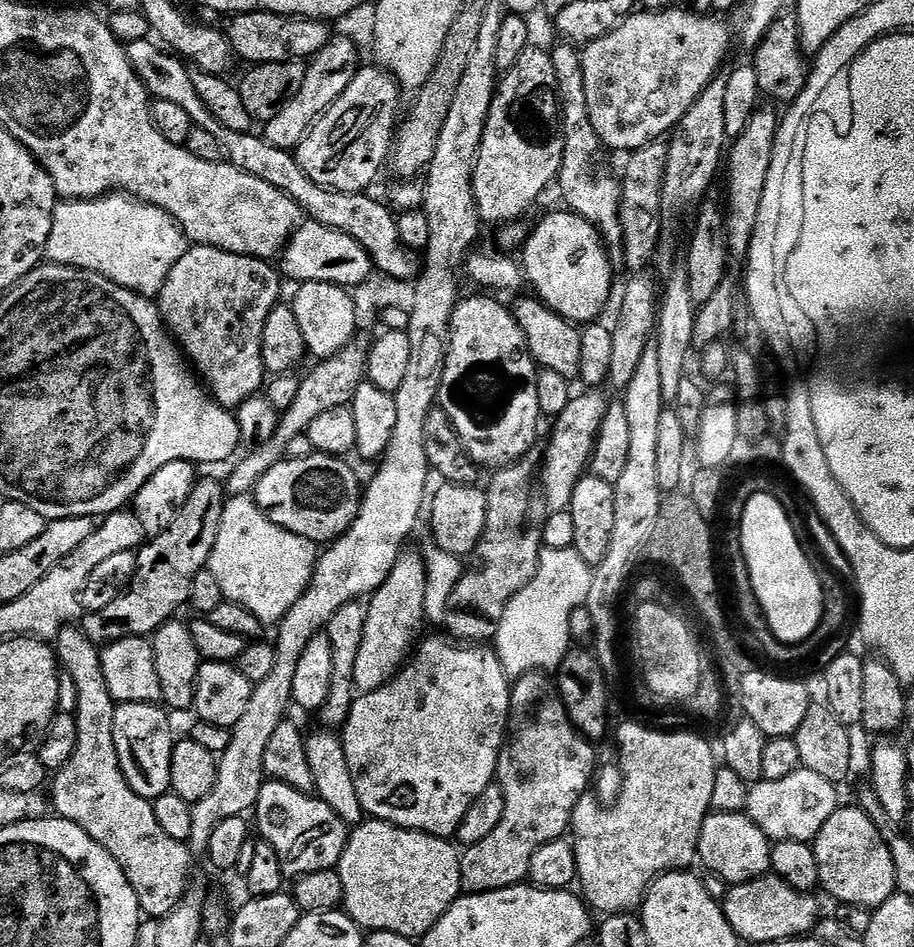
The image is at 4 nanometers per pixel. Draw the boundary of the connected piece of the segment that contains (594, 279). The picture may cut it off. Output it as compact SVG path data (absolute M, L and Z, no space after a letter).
M559 211L529 231L522 249L522 271L541 304L570 324L587 326L599 317L596 315L612 296L612 268L604 253L605 241L596 228L573 212Z

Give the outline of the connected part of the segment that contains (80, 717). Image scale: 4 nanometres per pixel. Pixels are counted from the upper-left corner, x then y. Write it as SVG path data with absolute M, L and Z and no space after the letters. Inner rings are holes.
M66 626L58 633L54 641L54 651L59 667L62 672L71 677L74 684L74 690L77 691L77 708L74 713L76 717L76 726L78 728L78 740L74 742L74 754L70 754L70 762L66 762L66 766L62 766L50 780L50 788L52 784L52 804L56 807L55 815L62 820L74 822L82 830L86 830L86 834L90 834L90 838L94 838L94 842L98 842L98 846L102 846L102 850L106 850L110 854L110 858L114 858L114 862L118 862L118 866L122 866L122 874L126 874L126 878L130 882L130 886L134 890L134 894L140 903L141 913L148 918L159 918L165 916L174 908L179 900L183 900L189 891L188 879L192 876L192 859L194 853L187 843L178 838L170 838L170 834L166 834L162 830L162 826L158 826L158 818L154 818L154 810L152 809L152 801L142 798L138 794L134 794L134 790L130 790L130 786L126 782L126 778L120 769L118 762L118 750L114 750L114 714L118 707L117 701L113 700L110 690L106 690L106 678L102 678L102 662L100 661L100 648L93 643L92 640L86 638L83 627Z

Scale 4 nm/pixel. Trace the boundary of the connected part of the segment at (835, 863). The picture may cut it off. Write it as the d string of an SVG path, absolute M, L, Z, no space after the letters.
M837 807L836 812L830 814L830 818L816 835L814 847L819 887L825 888L833 896L833 901L875 910L896 892L894 864L890 862L888 844L879 827L866 815L863 808Z

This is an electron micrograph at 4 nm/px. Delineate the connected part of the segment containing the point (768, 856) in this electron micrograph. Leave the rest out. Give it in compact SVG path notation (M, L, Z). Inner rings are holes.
M713 811L704 820L700 831L699 863L705 864L707 871L725 881L728 886L757 880L759 876L769 875L772 867L773 841L760 829L744 812L718 812Z

